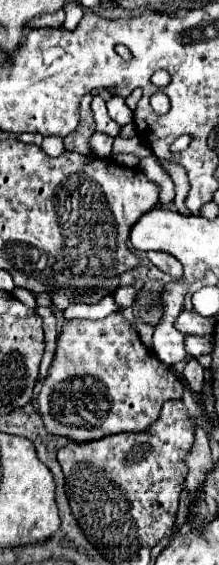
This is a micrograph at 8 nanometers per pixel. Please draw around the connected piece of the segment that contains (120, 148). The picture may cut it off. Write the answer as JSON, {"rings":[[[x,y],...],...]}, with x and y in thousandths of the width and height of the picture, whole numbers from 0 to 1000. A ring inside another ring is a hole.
{"rings":[[[612,241],[603,246],[534,242],[502,280],[525,280],[548,271],[603,273],[648,281],[685,274],[694,267],[676,253],[630,241]]]}

